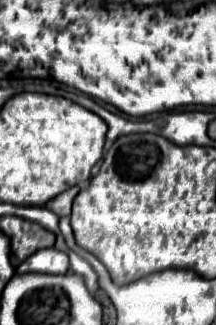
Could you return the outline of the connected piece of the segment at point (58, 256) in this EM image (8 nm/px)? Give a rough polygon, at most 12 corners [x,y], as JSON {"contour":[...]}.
{"contour":[[50,247],[30,255],[16,273],[68,271],[68,255]]}

